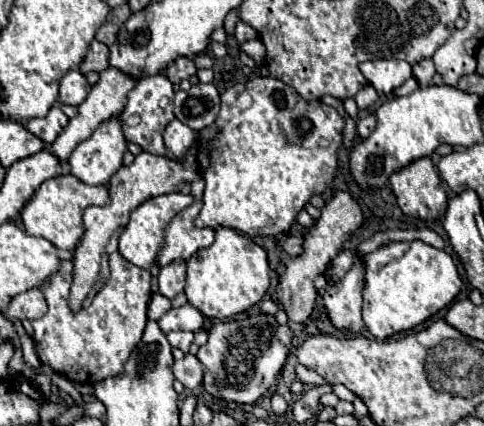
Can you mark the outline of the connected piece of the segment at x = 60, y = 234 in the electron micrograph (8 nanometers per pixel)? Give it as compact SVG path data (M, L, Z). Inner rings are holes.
M59 175L55 179L45 181L33 197L25 203L21 211L23 219L23 229L27 235L37 235L47 241L51 241L57 249L67 249L75 251L79 247L79 241L83 239L83 211L91 205L107 205L109 203L109 193L105 185L85 185L73 175Z

